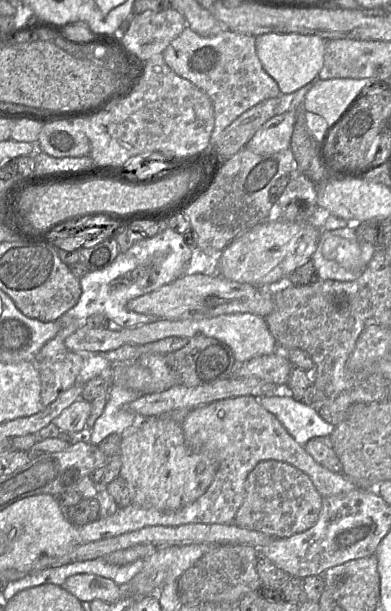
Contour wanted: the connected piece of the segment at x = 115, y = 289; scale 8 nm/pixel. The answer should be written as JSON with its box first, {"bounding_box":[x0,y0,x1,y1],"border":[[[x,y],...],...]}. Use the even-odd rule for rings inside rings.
{"bounding_box":[65,227,220,328],"border":[[[165,227],[153,237],[141,240],[127,251],[120,252],[105,268],[88,271],[79,281],[81,295],[77,303],[65,315],[74,319],[87,319],[94,313],[102,313],[106,319],[121,328],[134,328],[149,324],[157,317],[131,311],[127,303],[134,298],[153,292],[174,281],[184,273],[218,275],[220,254],[208,255],[196,247],[191,249],[183,234]]]}

